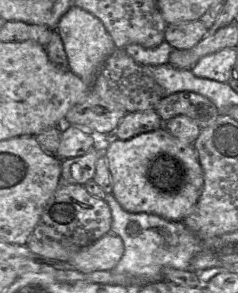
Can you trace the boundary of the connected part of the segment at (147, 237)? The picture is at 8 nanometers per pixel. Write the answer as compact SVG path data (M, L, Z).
M112 193L106 194L104 200L112 215L110 233L119 236L124 244L124 253L114 267L115 272L129 273L129 267L149 265L187 269L192 257L201 251L201 240L182 221L171 221L150 213L127 212Z

